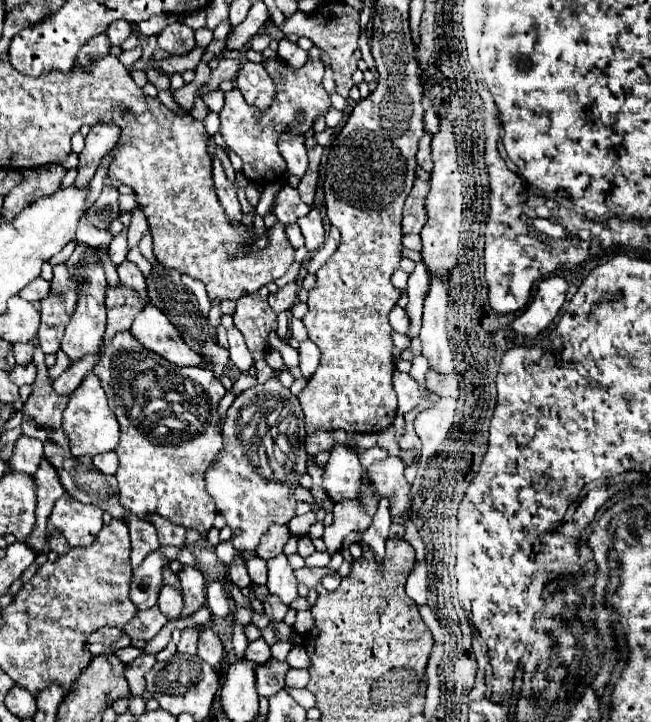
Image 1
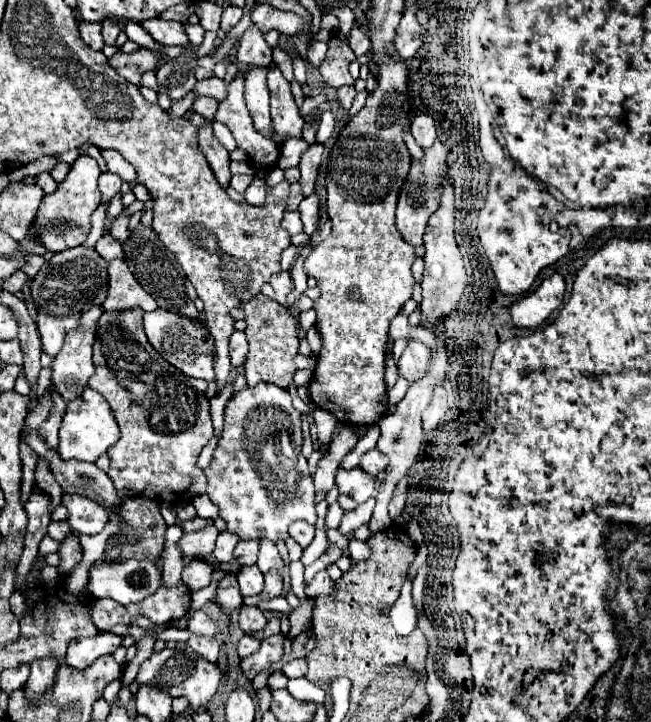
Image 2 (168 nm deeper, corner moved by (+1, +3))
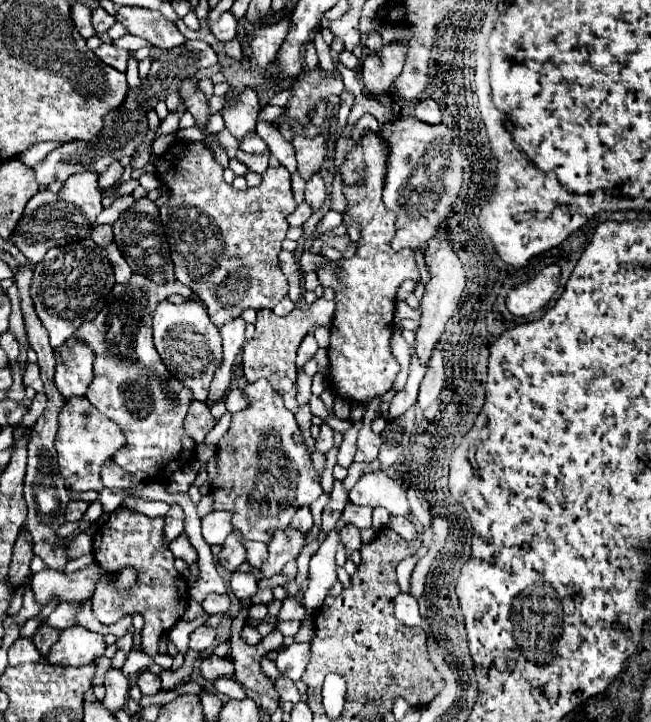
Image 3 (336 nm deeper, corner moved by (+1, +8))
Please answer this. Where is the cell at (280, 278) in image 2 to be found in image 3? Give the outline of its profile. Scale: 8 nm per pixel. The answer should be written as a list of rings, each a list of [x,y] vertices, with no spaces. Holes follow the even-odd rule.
[[[281,251],[279,253],[279,265],[281,265],[281,271],[285,273],[285,277],[289,279],[289,299],[291,301],[299,301],[303,297],[303,291],[301,291],[301,271],[299,271],[299,261],[295,257],[295,253],[291,251]]]

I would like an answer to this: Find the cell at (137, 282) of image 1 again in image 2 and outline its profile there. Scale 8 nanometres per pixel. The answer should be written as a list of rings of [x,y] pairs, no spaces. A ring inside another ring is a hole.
[[[103,236],[103,238],[97,242],[95,250],[97,250],[99,256],[101,256],[103,260],[107,260],[107,262],[117,260],[117,258],[123,258],[123,248],[121,248],[121,244],[119,244],[117,240],[113,240],[111,236]]]

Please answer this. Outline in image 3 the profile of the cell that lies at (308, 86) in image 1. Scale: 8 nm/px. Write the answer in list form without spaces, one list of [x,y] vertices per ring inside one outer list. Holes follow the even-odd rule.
[[[245,89],[239,93],[233,103],[225,105],[221,111],[225,119],[225,127],[231,131],[235,139],[243,139],[245,133],[255,131],[255,125],[259,114],[259,99],[253,89]]]

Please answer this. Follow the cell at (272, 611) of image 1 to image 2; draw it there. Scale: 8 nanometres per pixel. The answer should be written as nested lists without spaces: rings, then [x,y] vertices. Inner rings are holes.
[[[267,572],[265,574],[265,590],[259,594],[259,598],[263,602],[267,602],[267,600],[273,600],[273,598],[277,598],[281,594],[283,594],[283,578],[281,578],[281,574],[279,572]]]

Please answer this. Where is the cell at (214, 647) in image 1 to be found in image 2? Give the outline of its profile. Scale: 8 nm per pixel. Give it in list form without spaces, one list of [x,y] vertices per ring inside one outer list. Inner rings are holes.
[[[191,636],[187,640],[187,646],[191,646],[197,654],[201,654],[205,660],[209,662],[217,662],[219,656],[219,642],[215,638],[199,638],[199,636]]]

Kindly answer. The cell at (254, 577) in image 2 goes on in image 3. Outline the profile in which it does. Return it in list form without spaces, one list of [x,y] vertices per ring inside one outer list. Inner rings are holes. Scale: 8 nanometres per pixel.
[[[233,573],[229,585],[237,599],[247,599],[257,593],[257,579],[251,573]]]

